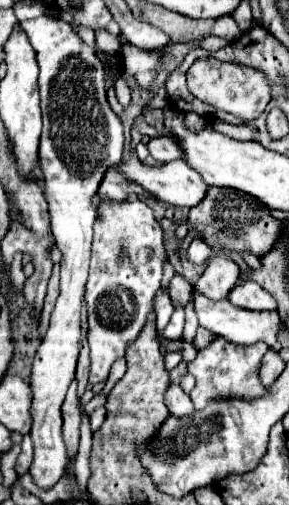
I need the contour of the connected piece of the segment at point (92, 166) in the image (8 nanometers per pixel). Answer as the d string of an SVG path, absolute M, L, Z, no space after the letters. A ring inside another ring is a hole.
M36 17L22 21L20 27L36 51L40 67L38 87L42 99L42 137L40 137L40 169L44 175L44 195L48 199L52 235L62 251L60 295L52 311L50 329L42 339L34 357L30 389L32 389L32 441L34 459L30 475L42 489L50 489L66 473L66 445L62 437L62 403L76 373L80 353L80 309L84 287L90 271L92 225L96 221L94 195L108 167L122 159L124 133L120 119L106 101L106 69L94 51L70 29L64 19Z

